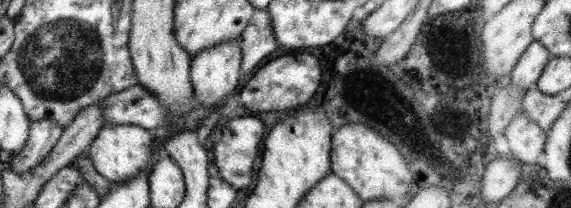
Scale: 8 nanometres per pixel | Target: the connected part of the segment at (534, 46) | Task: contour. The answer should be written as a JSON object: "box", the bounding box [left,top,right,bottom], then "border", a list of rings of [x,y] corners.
{"box":[509,41,549,90],"border":[[[532,41],[509,72],[509,83],[512,83],[516,89],[527,90],[533,87],[549,59],[548,51],[537,41]]]}

